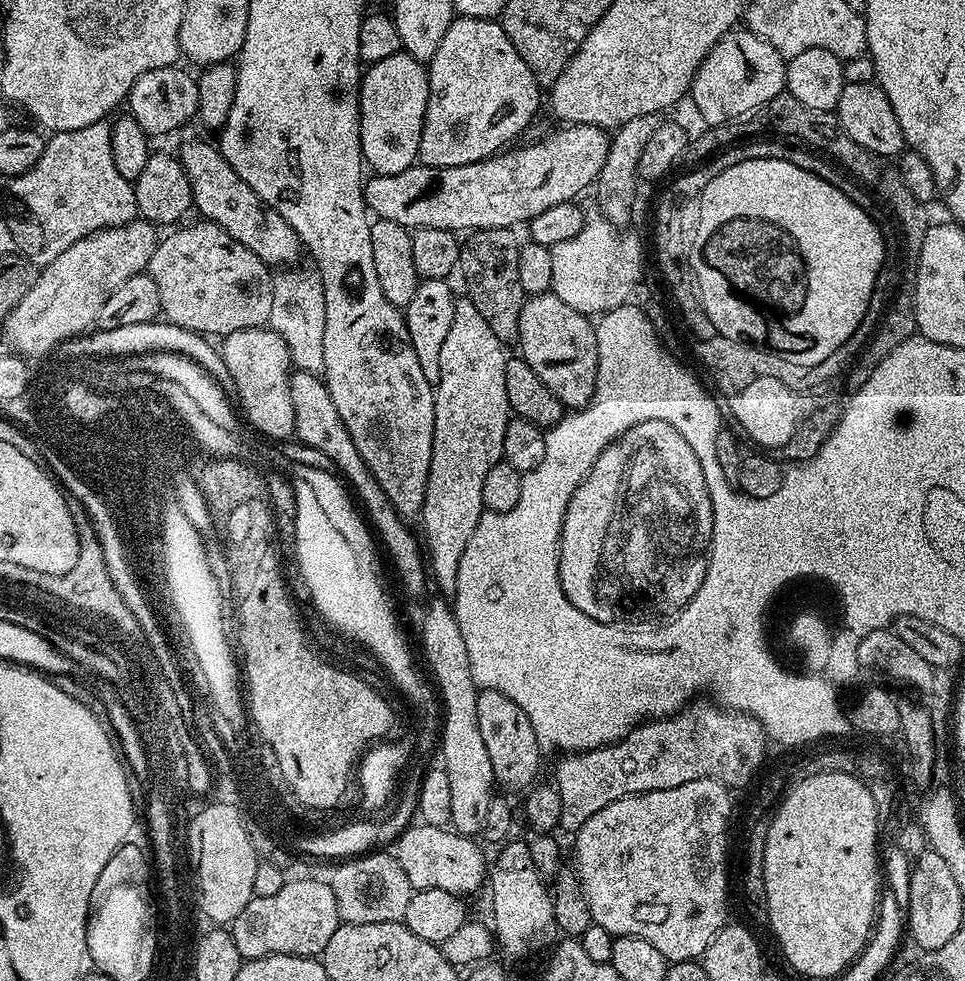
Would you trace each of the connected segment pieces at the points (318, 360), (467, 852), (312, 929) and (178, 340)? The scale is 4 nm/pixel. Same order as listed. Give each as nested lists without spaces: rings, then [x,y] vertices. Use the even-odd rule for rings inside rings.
[[[312,264],[296,270],[290,269],[283,269],[279,271],[282,273],[273,275],[274,295],[270,302],[268,326],[286,342],[292,365],[297,371],[318,374],[324,369],[326,330],[325,290],[321,272]]]
[[[420,822],[400,833],[394,844],[394,855],[402,870],[406,870],[406,878],[410,878],[413,889],[446,890],[463,897],[464,892],[476,892],[486,884],[484,852],[476,842],[473,837],[461,836],[459,832],[447,827],[439,828]]]
[[[289,879],[276,894],[258,897],[253,895],[252,901],[234,918],[230,931],[234,938],[234,946],[238,946],[241,961],[257,960],[263,956],[310,956],[319,957],[326,950],[326,942],[334,935],[334,930],[341,926],[338,914],[338,898],[334,898],[331,883],[320,880],[292,880]]]
[[[153,322],[138,326],[101,328],[81,335],[75,344],[82,355],[92,356],[91,358],[142,355],[144,352],[173,352],[175,356],[184,356],[190,362],[197,364],[218,387],[223,390],[232,388],[230,372],[226,370],[226,362],[222,362],[219,347],[211,339],[201,336],[194,330],[186,330],[182,326],[174,326],[167,322]]]

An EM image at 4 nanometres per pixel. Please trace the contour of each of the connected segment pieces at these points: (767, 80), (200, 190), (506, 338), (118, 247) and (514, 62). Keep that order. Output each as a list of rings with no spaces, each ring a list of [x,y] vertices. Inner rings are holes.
[[[737,27],[735,30],[727,32],[710,50],[710,54],[706,54],[702,66],[698,66],[692,79],[690,101],[692,100],[693,106],[696,107],[697,114],[705,120],[703,122],[705,125],[727,124],[746,111],[760,108],[785,91],[785,67],[785,57],[780,56],[778,50],[774,50],[774,46],[770,46],[770,42],[758,38],[758,34],[748,31],[747,27]]]
[[[192,140],[181,146],[178,159],[186,170],[186,178],[192,187],[195,211],[200,211],[199,215],[203,219],[211,220],[213,224],[226,230],[226,234],[230,234],[234,242],[242,242],[242,246],[246,246],[246,250],[253,252],[263,264],[284,266],[289,263],[287,260],[294,259],[302,252],[298,234],[288,225],[286,218],[279,216],[272,208],[264,207],[258,194],[254,194],[254,190],[250,190],[250,186],[246,186],[246,182],[238,178],[234,166],[226,162],[215,143]]]
[[[506,228],[473,231],[460,245],[458,265],[459,275],[464,275],[464,284],[468,287],[467,299],[478,306],[478,314],[482,314],[483,320],[490,325],[490,330],[494,330],[496,337],[505,346],[511,345],[511,340],[513,343],[518,337],[518,318],[526,299],[522,282],[518,282],[521,241],[517,239],[504,244],[508,236],[510,232]]]
[[[137,218],[129,224],[117,228],[103,228],[101,232],[90,234],[74,242],[70,250],[62,250],[62,254],[58,254],[54,262],[43,265],[39,269],[34,286],[30,286],[30,294],[26,294],[26,298],[22,298],[22,302],[18,302],[18,306],[14,306],[14,310],[10,310],[10,314],[2,322],[5,338],[16,347],[13,349],[20,356],[36,362],[39,356],[50,355],[63,340],[71,341],[87,333],[95,325],[102,306],[106,306],[106,298],[110,298],[110,294],[114,294],[114,290],[122,286],[126,278],[134,278],[134,274],[147,269],[158,243],[156,232],[158,232],[157,225],[150,224],[143,218]]]
[[[457,15],[453,19],[451,26],[446,30],[442,42],[438,42],[438,50],[434,54],[432,60],[427,61],[428,69],[428,86],[430,95],[428,97],[428,105],[426,106],[426,114],[424,115],[424,125],[422,126],[422,138],[420,139],[419,163],[426,168],[449,168],[450,166],[466,166],[473,164],[479,160],[485,160],[487,156],[497,155],[501,150],[507,149],[513,143],[512,140],[519,132],[524,132],[528,128],[528,123],[536,116],[536,111],[540,108],[540,92],[541,85],[537,84],[536,76],[530,70],[530,66],[526,66],[526,62],[522,62],[522,54],[518,54],[518,50],[514,50],[514,42],[510,42],[510,38],[506,38],[504,27],[495,19],[474,18],[473,16]]]

